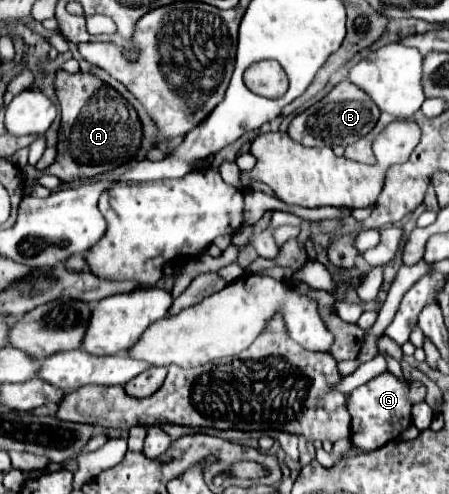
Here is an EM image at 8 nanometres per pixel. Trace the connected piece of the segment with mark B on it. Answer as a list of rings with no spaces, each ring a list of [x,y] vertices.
[[[338,83],[324,99],[320,99],[318,103],[314,103],[312,107],[308,107],[306,111],[298,113],[292,119],[292,123],[288,125],[288,135],[294,141],[306,141],[308,139],[306,131],[310,131],[310,147],[322,147],[322,145],[346,147],[368,135],[374,129],[378,117],[380,111],[376,103],[362,89],[358,89],[352,83]]]

